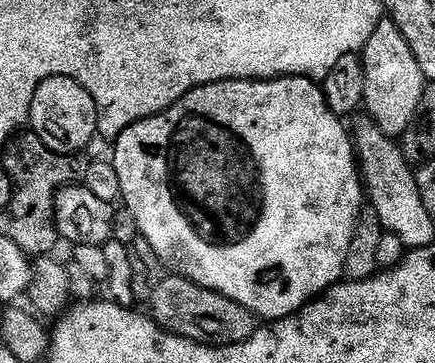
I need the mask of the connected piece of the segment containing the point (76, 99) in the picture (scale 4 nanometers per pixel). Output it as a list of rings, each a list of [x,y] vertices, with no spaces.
[[[49,77],[38,84],[32,95],[28,125],[42,140],[41,148],[51,153],[78,155],[98,133],[98,105],[79,78]]]

